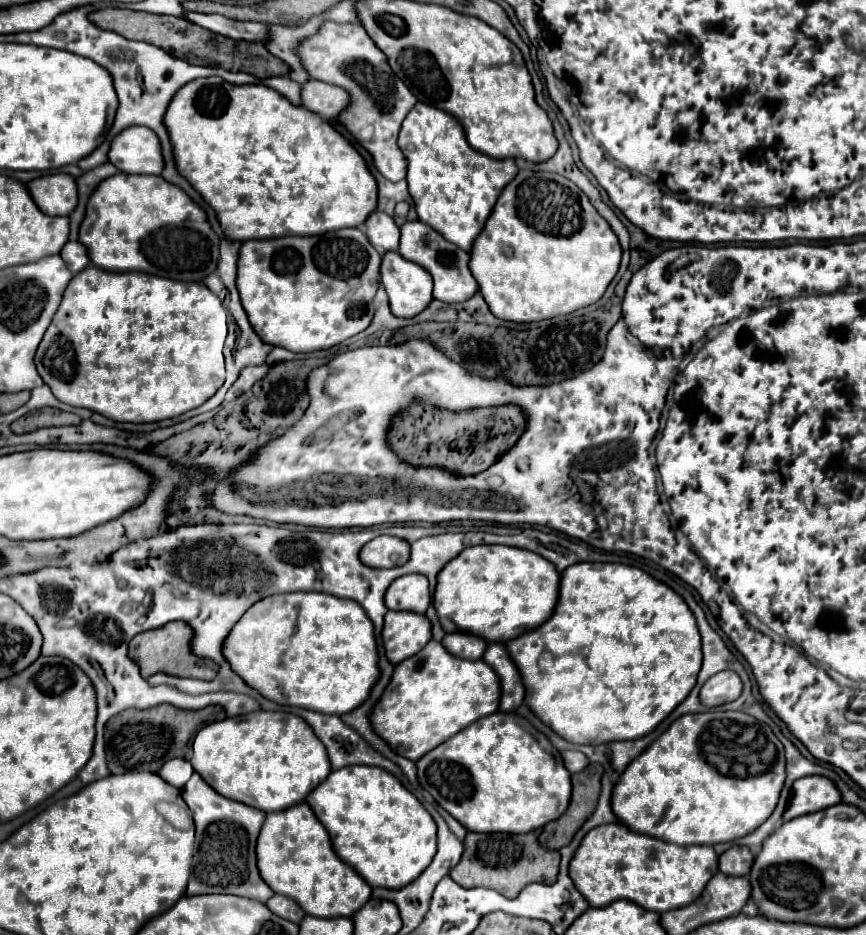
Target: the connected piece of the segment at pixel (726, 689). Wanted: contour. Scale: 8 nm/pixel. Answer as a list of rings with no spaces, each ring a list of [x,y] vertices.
[[[723,670],[705,682],[699,696],[705,706],[713,708],[737,700],[741,696],[741,690],[743,690],[743,682],[739,674],[733,670]]]

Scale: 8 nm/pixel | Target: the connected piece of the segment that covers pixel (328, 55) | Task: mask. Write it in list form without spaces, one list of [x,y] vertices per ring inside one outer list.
[[[325,22],[317,36],[311,36],[299,46],[299,56],[311,78],[337,84],[351,94],[351,104],[339,116],[339,122],[343,122],[357,142],[371,152],[377,170],[387,180],[403,180],[407,174],[407,158],[397,146],[397,136],[403,118],[415,106],[417,98],[393,74],[385,54],[369,38],[365,28],[359,24]]]

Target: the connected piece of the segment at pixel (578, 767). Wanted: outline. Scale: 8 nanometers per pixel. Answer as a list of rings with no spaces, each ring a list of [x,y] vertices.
[[[567,750],[567,752],[563,752],[561,756],[563,756],[563,760],[565,760],[565,768],[567,768],[571,774],[581,772],[581,770],[589,764],[589,760],[585,758],[585,754],[575,752],[575,750]]]

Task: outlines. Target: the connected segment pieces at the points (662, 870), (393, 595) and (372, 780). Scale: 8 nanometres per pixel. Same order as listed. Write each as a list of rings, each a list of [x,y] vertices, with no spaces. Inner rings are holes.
[[[603,824],[593,828],[581,842],[581,846],[575,852],[575,858],[569,864],[569,876],[573,878],[577,890],[583,892],[585,900],[593,908],[603,908],[609,906],[615,900],[627,898],[643,908],[657,910],[657,912],[667,912],[673,908],[683,908],[685,904],[691,904],[697,900],[705,884],[719,872],[717,864],[717,854],[711,846],[679,846],[679,844],[669,844],[659,838],[651,838],[639,832],[633,832],[625,824]]]
[[[425,574],[401,576],[389,586],[385,594],[385,604],[389,610],[425,612],[429,602],[431,602],[431,592]]]
[[[349,766],[333,770],[319,788],[307,796],[307,804],[313,804],[315,816],[321,820],[331,836],[337,856],[351,864],[371,884],[385,884],[381,888],[403,888],[423,874],[437,854],[437,824],[423,804],[389,772],[373,766]]]

